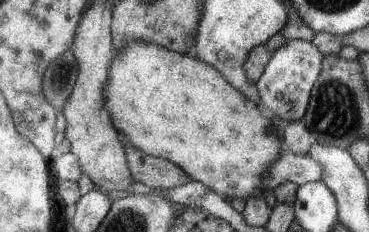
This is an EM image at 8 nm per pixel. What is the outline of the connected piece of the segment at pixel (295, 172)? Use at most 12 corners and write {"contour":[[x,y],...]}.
{"contour":[[283,149],[264,177],[264,190],[321,181],[324,166]]}

